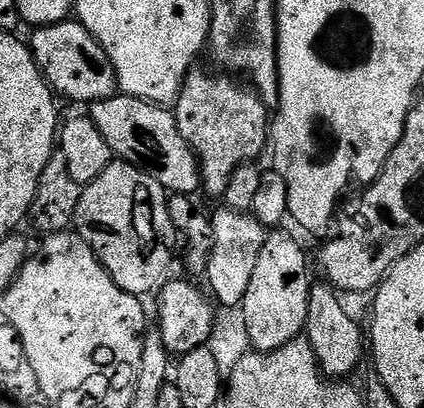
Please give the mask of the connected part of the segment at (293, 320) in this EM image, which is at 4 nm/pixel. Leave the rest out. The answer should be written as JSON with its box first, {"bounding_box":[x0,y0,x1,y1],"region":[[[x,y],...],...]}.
{"bounding_box":[241,230,313,352],"region":[[[275,230],[264,239],[261,254],[257,254],[257,267],[253,270],[253,279],[249,281],[249,290],[245,294],[241,307],[245,314],[245,326],[248,327],[250,347],[256,352],[276,352],[281,346],[300,339],[307,327],[309,294],[313,279],[307,273],[307,256],[303,248],[283,230]]]}

